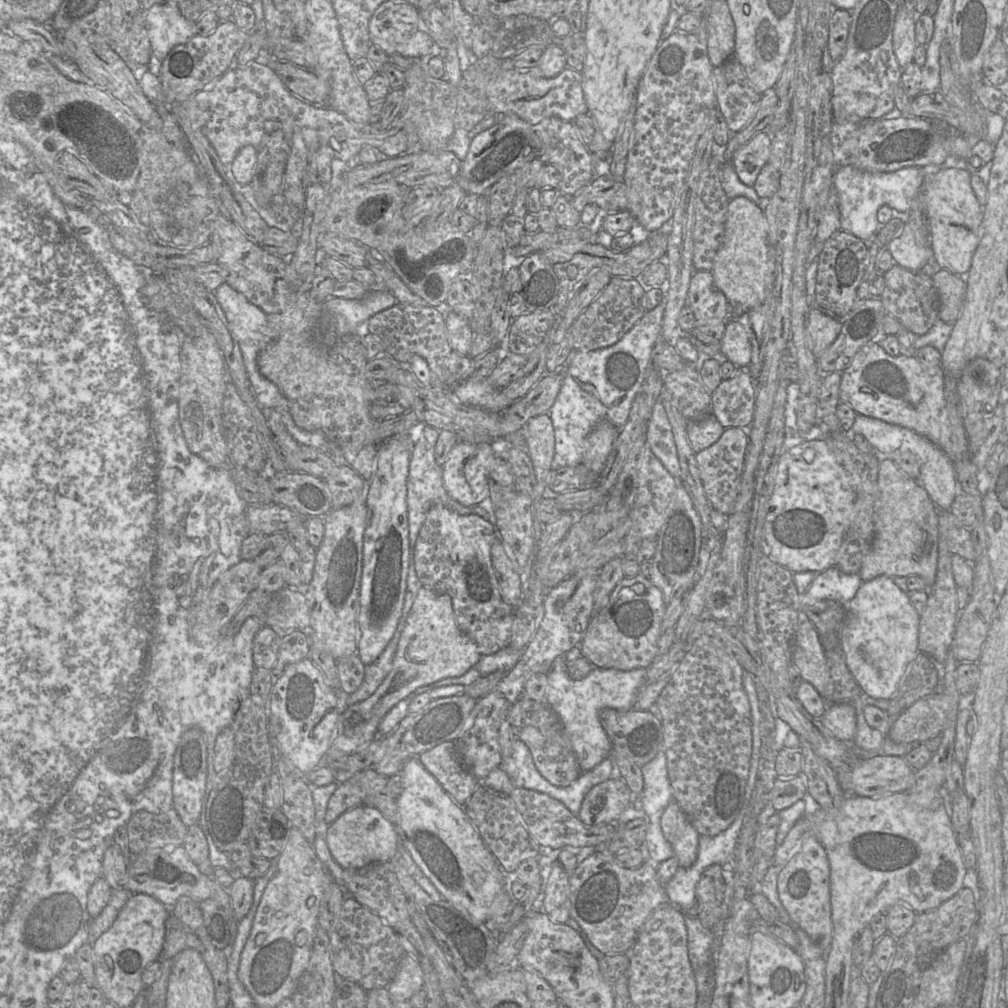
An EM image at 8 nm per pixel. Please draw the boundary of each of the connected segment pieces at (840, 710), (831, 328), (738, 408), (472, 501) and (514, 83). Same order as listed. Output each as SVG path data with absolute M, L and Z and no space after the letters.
M828 704L820 720L836 739L853 744L856 734L856 710L853 704Z
M810 309L808 331L811 336L811 349L817 359L836 340L841 329L840 320L822 312L820 309Z
M737 367L733 376L722 380L712 392L712 415L726 429L731 427L749 427L755 411L755 380L747 367Z
M505 440L478 444L458 441L442 467L443 484L448 495L467 507L478 505L485 498L489 497L488 473L490 465L495 457L507 447L505 445L508 445L508 442Z
M538 66L527 70L502 67L488 82L486 95L496 115L515 114L531 125L552 116L564 121L573 121L578 115L588 112L582 80L582 73L570 67L564 68L552 78L544 77Z

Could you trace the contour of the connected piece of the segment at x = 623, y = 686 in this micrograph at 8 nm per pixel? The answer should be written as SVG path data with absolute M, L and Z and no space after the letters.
M558 656L554 660L548 673L546 702L563 721L582 773L601 763L612 750L612 744L600 723L599 712L604 708L620 712L631 710L639 689L646 681L645 668L622 671L598 667L593 667L585 678L572 680L567 672L565 657Z

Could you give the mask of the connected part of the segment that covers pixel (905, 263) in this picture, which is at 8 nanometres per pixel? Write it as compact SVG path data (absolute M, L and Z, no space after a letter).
M905 223L899 236L894 237L887 249L894 263L912 272L919 272L929 262L934 262L930 246L917 243L913 229Z

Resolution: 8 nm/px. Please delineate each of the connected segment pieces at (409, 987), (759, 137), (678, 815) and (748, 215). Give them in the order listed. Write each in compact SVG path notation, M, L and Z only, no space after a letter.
M406 953L388 985L389 995L393 1001L408 1001L422 988L424 988L423 969L416 958Z
M760 132L734 155L731 163L743 184L753 187L756 179L768 162L771 152L771 136Z
M672 800L661 817L663 836L670 843L680 867L692 866L698 856L700 834L679 804Z
M746 197L729 201L724 237L714 257L711 273L716 287L730 304L732 316L746 316L773 292L776 258L775 248L768 242L768 222L763 210Z

